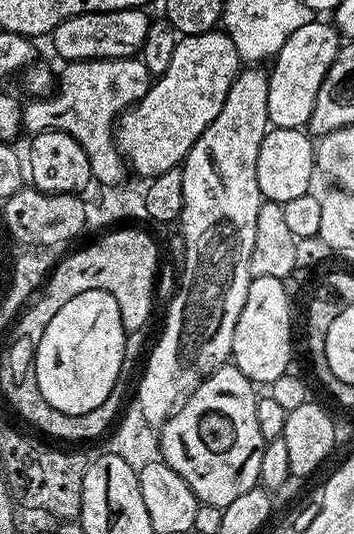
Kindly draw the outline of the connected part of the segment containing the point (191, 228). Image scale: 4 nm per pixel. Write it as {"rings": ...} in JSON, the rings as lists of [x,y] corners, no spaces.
{"rings":[[[245,66],[237,73],[231,90],[227,90],[227,102],[223,110],[199,134],[183,161],[183,210],[179,227],[185,239],[185,261],[181,264],[181,285],[169,304],[169,313],[165,316],[165,329],[157,340],[157,345],[147,352],[149,361],[144,361],[145,373],[140,373],[141,385],[136,385],[136,407],[141,408],[146,422],[160,426],[173,415],[189,393],[205,381],[205,377],[230,363],[235,338],[235,322],[243,314],[243,302],[247,302],[249,289],[249,267],[251,250],[255,247],[255,218],[259,218],[259,206],[263,197],[259,182],[255,178],[255,166],[259,158],[259,146],[271,125],[267,114],[267,90],[269,72],[261,66]]]}

